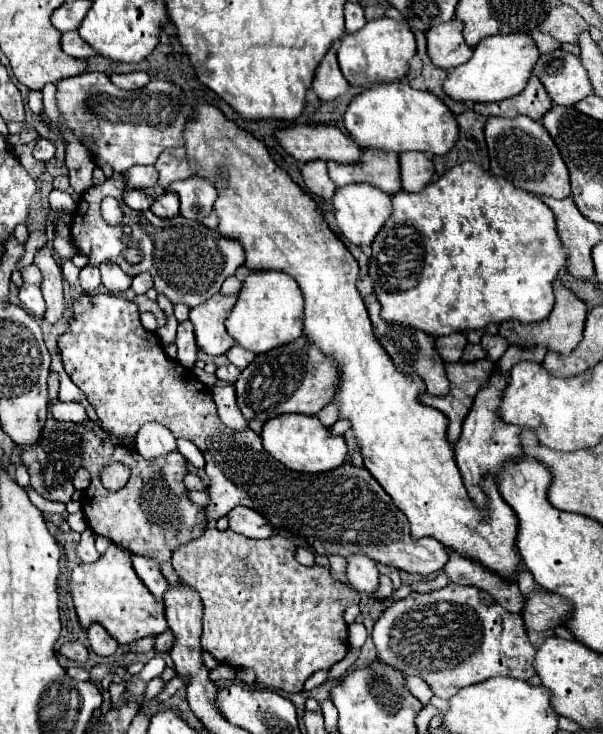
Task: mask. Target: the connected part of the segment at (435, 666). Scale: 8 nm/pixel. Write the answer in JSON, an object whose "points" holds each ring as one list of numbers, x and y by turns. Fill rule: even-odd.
{"points":[[451,583,431,593,411,593,409,597,395,601,373,629,377,659,405,675,421,677,441,699,449,699,461,687,475,685,491,677,513,677,521,681,531,679,535,675,531,665,535,647,529,643,521,615,503,609,499,603,485,603,481,593,483,589,479,587,463,587]]}

